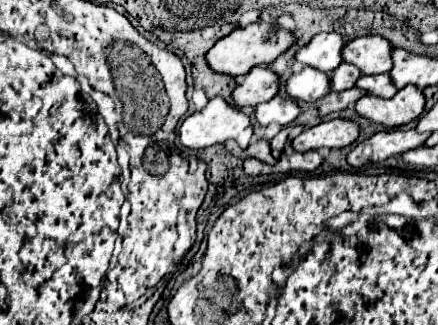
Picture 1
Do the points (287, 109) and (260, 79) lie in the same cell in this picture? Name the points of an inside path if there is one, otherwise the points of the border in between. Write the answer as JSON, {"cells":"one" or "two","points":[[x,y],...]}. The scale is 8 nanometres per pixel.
{"cells":"two","points":[[254,107],[258,106],[258,104],[262,104],[262,102],[267,102],[268,100],[271,100],[275,95],[277,95]]}

